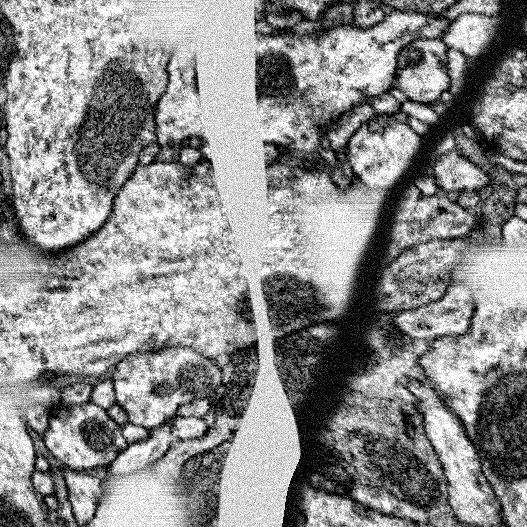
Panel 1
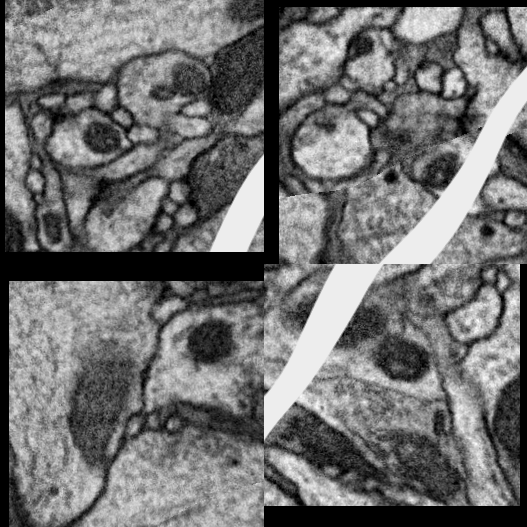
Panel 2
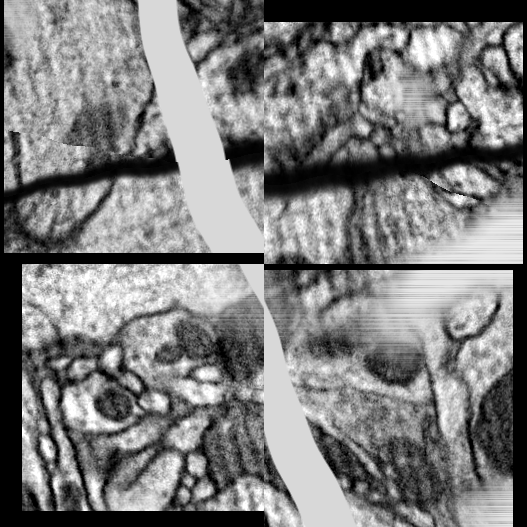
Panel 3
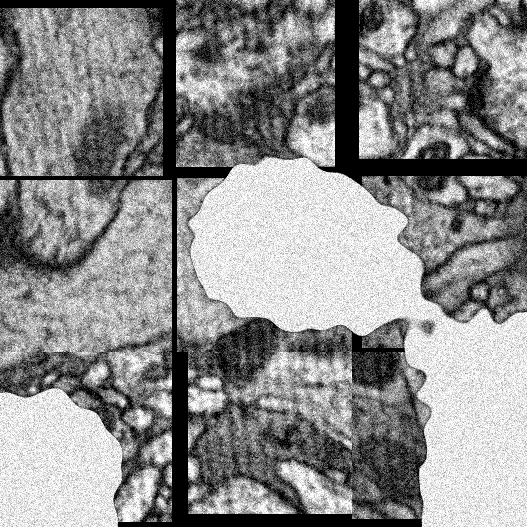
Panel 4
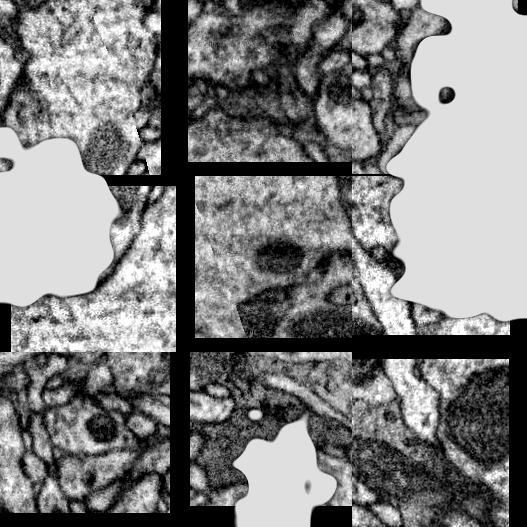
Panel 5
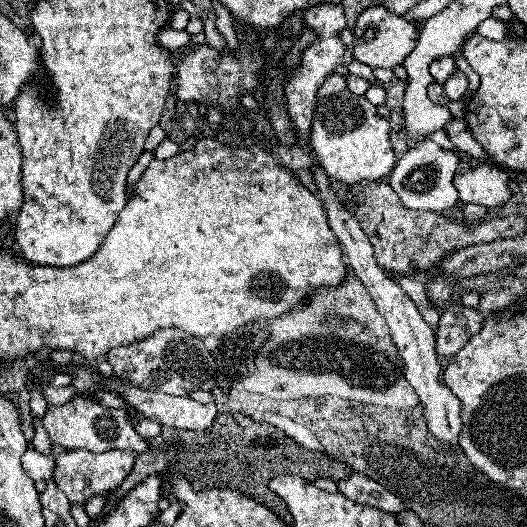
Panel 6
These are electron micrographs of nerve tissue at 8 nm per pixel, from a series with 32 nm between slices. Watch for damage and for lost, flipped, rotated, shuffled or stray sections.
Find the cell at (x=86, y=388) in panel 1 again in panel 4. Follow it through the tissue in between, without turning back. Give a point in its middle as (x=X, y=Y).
(x=67, y=384)

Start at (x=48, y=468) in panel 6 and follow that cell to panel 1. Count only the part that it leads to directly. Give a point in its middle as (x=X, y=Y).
(x=44, y=483)

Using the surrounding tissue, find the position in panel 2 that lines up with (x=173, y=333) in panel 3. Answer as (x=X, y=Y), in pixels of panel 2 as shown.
(x=168, y=72)

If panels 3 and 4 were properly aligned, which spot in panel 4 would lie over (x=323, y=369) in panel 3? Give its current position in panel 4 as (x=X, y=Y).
(x=320, y=364)

